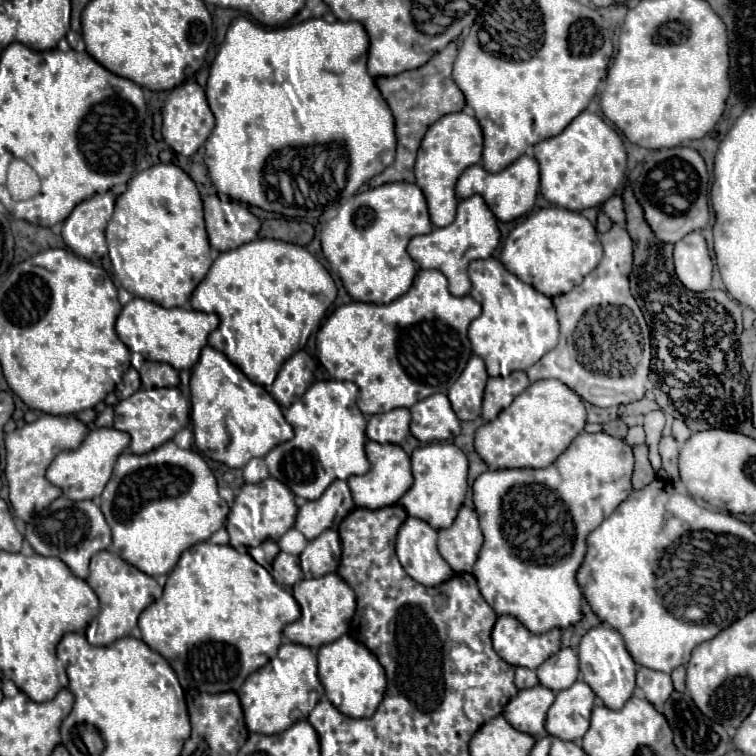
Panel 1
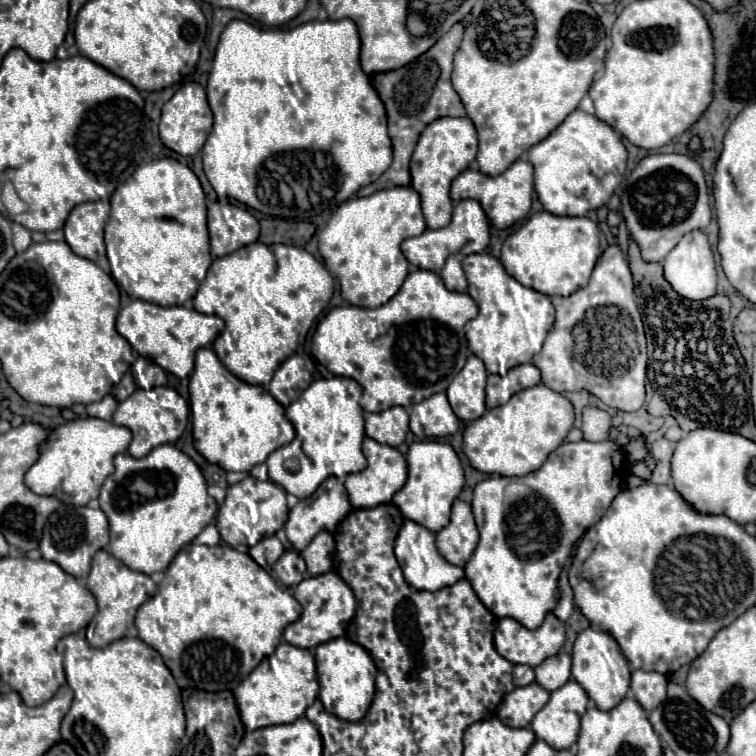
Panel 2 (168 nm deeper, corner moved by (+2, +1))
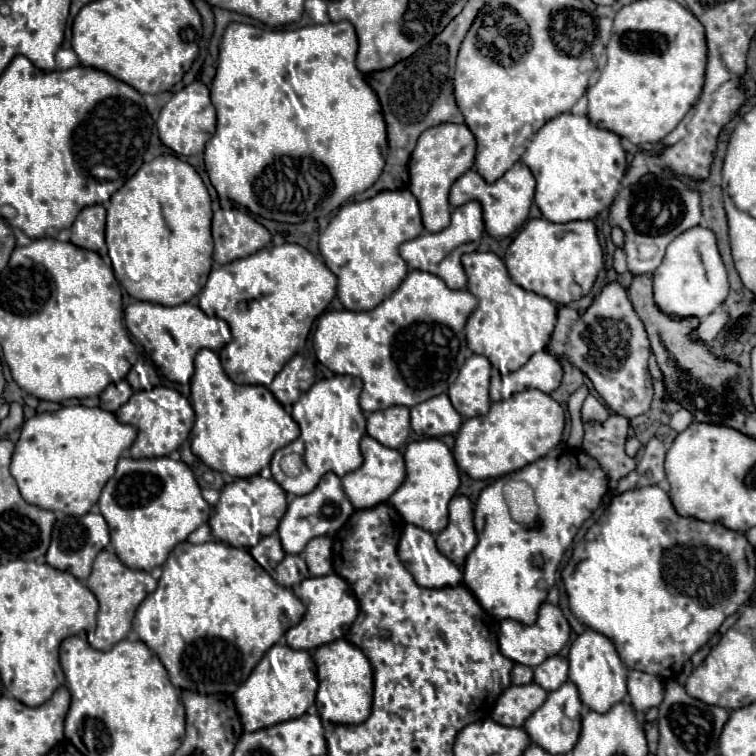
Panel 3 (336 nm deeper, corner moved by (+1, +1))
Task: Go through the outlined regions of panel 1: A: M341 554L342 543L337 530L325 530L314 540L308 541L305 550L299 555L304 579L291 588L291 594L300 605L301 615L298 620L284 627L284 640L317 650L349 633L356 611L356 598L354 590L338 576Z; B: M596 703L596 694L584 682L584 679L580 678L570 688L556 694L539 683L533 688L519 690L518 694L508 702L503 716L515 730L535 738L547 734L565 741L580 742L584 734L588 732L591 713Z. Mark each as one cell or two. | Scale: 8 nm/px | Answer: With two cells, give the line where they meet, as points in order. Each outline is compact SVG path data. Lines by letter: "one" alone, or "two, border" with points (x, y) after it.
A: two, border (336, 573), (331, 572), (317, 577), (304, 578)
B: two, border (556, 694), (545, 716), (543, 724), (545, 733)

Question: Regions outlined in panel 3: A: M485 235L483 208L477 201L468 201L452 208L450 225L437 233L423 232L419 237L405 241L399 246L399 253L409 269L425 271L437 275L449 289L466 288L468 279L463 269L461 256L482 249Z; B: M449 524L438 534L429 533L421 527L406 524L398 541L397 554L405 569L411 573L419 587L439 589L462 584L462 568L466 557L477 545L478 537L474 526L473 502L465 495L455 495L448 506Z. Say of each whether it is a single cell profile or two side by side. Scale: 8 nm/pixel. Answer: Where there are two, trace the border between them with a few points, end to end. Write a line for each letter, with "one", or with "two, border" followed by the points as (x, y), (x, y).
A: one
B: two, border (435, 535), (436, 548), (461, 568)

